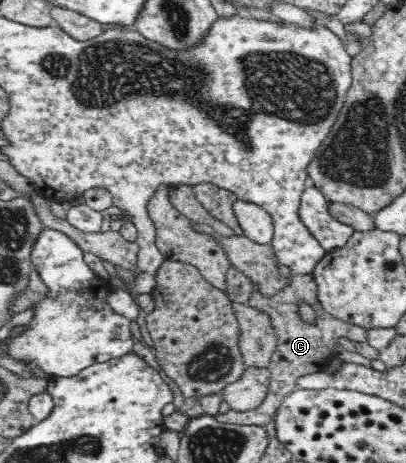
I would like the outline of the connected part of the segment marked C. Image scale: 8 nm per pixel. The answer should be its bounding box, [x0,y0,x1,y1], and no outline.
[216,274,366,426]

